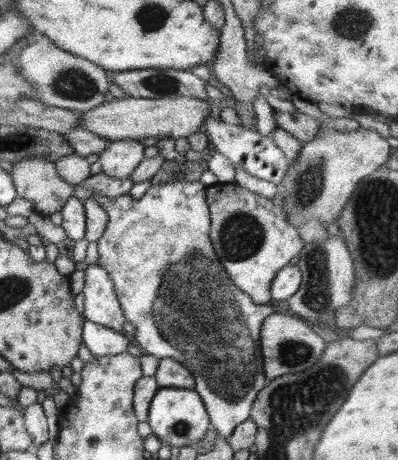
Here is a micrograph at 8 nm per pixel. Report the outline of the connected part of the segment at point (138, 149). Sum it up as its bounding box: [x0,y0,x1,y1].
[99,139,145,180]

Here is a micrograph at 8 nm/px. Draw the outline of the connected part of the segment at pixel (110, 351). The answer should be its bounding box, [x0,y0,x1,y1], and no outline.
[82,321,129,357]

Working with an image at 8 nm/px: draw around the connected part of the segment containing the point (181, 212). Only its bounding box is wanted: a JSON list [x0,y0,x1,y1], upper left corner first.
[88,178,272,442]

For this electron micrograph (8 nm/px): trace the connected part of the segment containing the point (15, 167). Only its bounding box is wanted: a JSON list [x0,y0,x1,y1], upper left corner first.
[9,156,75,216]

